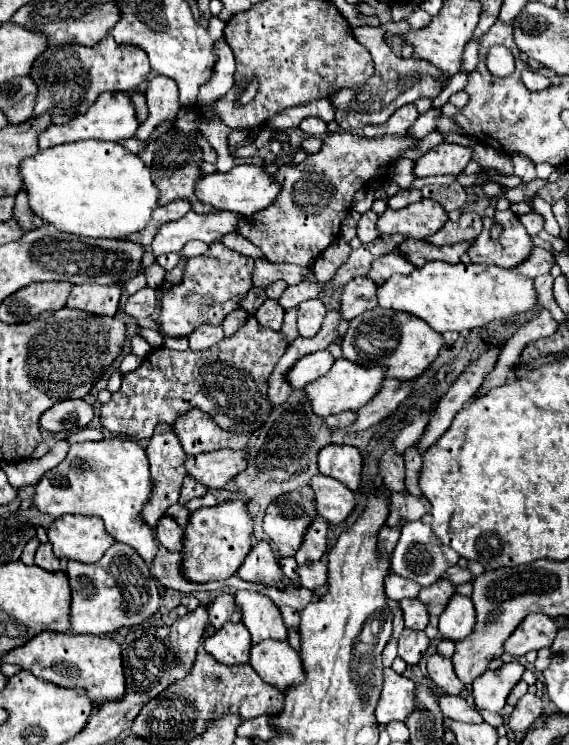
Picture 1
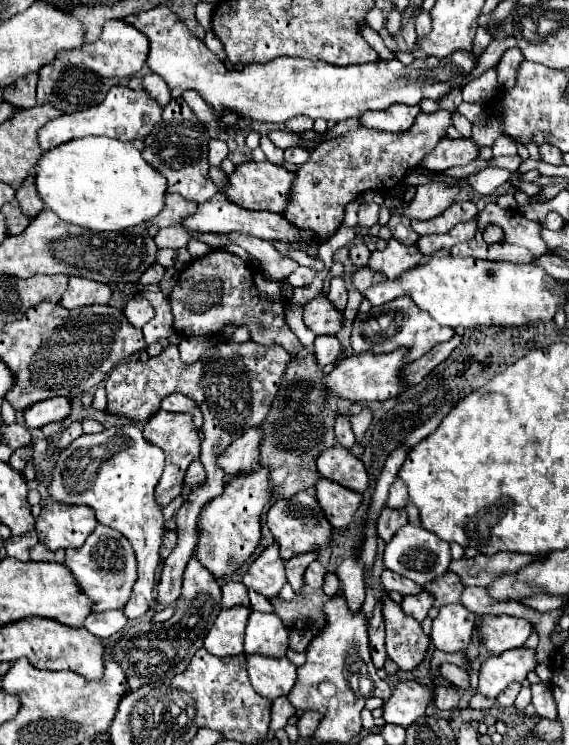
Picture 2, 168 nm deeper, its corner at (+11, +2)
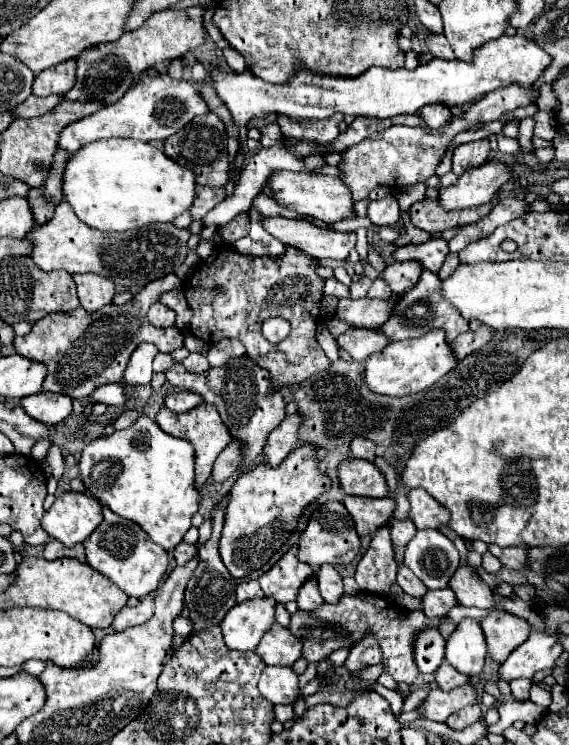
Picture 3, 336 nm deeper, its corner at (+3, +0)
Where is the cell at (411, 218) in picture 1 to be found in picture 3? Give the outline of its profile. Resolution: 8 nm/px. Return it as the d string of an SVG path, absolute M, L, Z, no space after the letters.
M487 162L459 176L457 184L439 190L439 204L445 210L471 208L491 202L495 192L509 180L509 170L503 164Z

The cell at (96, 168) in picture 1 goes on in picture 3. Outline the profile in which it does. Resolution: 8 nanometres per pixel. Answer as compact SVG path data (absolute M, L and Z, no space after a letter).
M131 138L95 140L71 154L63 172L63 198L81 222L101 232L171 222L189 210L193 196L195 180L189 168L169 160L163 150Z

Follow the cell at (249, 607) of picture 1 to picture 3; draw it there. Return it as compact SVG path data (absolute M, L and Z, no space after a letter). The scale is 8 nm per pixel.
M273 624L255 650L267 666L293 666L301 658L301 642L283 626Z

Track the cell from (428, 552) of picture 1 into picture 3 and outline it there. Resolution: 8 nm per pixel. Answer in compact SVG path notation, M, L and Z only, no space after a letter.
M417 530L415 538L407 544L403 564L429 588L447 588L449 578L459 568L459 552L455 544L439 530Z

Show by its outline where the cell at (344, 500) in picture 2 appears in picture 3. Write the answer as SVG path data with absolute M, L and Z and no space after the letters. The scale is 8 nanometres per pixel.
M345 496L341 502L355 522L357 534L371 534L389 522L395 502L391 498L365 498L365 496Z

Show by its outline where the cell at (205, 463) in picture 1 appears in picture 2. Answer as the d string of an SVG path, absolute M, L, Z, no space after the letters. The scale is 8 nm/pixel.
M249 428L237 442L233 442L221 456L219 456L219 466L227 474L251 470L259 464L259 446L261 446L261 430L259 428Z

